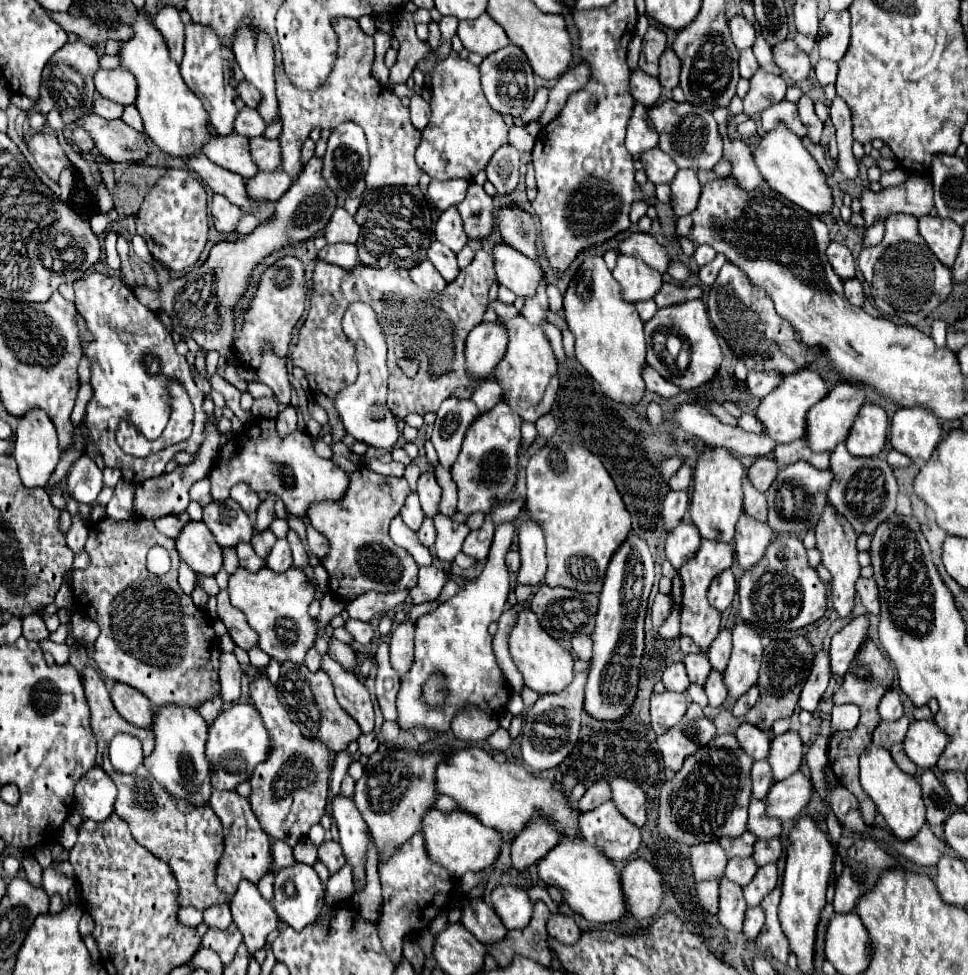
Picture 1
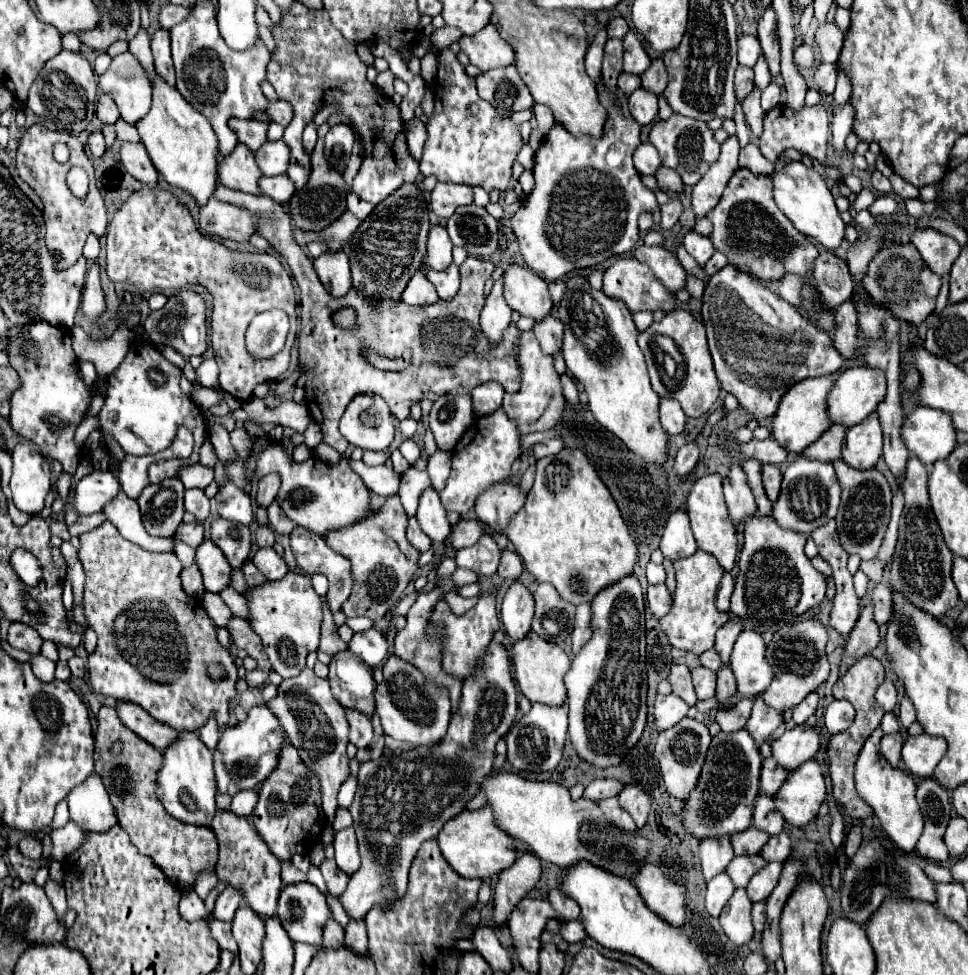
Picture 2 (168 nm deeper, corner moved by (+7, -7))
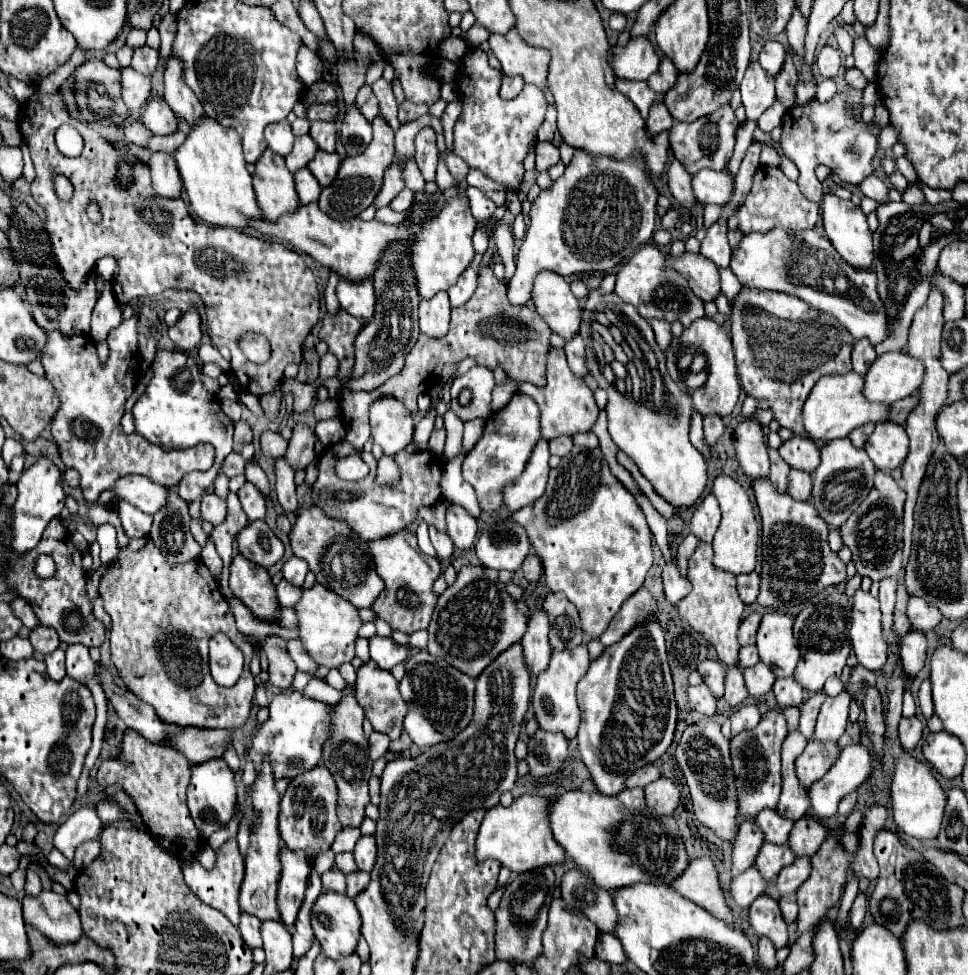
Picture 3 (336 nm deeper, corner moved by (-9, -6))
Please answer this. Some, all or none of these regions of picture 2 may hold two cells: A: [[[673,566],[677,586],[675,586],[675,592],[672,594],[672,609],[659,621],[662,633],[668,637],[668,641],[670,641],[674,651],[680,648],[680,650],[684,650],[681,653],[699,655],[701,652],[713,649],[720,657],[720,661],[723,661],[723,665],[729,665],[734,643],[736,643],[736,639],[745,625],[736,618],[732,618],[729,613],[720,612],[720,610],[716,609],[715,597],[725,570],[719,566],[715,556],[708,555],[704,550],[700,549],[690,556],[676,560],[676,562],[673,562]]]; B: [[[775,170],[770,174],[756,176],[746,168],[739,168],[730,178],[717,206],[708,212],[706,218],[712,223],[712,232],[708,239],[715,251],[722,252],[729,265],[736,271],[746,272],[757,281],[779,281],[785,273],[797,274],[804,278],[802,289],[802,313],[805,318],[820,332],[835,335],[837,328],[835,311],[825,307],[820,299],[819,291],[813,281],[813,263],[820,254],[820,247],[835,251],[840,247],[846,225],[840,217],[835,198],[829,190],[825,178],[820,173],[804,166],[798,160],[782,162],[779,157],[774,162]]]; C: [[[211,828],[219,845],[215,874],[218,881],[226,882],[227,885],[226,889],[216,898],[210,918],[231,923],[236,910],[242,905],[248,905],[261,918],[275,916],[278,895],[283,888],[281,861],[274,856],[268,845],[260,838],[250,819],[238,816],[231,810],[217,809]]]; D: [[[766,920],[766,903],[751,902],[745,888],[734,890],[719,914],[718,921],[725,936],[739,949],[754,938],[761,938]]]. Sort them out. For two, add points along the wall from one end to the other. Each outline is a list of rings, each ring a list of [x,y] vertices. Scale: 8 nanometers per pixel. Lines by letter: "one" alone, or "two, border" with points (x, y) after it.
A: two, border (731, 617), (715, 632), (713, 648)
B: two, border (767, 175), (771, 181), (771, 192), (775, 204), (799, 231), (820, 246)
C: two, border (227, 885), (232, 885), (242, 895), (245, 904)
D: two, border (753, 903), (750, 911), (753, 936)

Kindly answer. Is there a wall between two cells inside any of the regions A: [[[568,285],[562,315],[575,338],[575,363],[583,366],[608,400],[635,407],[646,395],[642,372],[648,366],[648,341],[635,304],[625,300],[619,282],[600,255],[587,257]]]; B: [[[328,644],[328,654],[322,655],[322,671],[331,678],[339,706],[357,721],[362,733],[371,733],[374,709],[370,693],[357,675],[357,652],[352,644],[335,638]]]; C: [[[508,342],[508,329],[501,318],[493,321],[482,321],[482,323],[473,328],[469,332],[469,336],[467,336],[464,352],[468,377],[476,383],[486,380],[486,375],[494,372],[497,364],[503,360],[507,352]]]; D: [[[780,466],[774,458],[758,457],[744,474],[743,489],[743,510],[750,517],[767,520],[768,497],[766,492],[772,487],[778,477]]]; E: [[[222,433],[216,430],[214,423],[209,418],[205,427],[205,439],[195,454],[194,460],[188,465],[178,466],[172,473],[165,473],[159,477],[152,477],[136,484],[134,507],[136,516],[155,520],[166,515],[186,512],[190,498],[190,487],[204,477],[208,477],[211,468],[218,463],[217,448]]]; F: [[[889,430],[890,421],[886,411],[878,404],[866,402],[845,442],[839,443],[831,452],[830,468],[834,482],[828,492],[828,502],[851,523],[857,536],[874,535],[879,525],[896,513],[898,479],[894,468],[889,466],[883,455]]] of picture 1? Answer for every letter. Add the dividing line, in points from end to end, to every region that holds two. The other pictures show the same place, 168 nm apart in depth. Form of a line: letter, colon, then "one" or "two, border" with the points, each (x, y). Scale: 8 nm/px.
A: one
B: two, border (328, 653), (342, 666), (356, 674)
C: one
D: two, border (747, 473), (750, 481), (758, 489), (765, 492)
E: one
F: two, border (844, 442), (843, 444), (854, 456), (882, 455)

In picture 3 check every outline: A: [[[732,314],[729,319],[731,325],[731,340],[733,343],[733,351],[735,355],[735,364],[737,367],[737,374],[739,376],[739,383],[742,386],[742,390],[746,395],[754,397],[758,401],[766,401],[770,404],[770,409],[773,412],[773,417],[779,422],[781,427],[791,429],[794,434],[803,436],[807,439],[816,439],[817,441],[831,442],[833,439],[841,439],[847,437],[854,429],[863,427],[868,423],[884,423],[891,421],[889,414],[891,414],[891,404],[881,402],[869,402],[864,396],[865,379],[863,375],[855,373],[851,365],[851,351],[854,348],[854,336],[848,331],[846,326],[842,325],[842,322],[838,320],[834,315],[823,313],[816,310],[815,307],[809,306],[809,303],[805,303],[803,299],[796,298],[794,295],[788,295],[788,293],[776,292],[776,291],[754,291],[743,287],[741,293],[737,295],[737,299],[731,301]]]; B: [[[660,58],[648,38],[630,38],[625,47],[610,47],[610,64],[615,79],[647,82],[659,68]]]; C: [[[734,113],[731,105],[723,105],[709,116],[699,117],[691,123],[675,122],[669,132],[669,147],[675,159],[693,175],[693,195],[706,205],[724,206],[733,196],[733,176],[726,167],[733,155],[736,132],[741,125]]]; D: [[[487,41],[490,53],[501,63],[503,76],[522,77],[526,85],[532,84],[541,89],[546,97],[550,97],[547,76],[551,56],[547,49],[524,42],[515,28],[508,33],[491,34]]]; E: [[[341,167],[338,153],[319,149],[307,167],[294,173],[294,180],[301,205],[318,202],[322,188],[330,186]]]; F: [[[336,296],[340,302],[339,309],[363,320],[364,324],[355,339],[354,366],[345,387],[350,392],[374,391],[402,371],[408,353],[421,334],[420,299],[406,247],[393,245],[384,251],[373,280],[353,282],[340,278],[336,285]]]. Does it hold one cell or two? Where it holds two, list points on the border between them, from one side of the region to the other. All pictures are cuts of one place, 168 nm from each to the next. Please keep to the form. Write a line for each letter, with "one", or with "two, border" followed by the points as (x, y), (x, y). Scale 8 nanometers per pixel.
A: two, border (852, 370), (844, 374), (825, 374), (807, 394), (802, 406), (802, 424), (812, 438)
B: one
C: two, border (725, 168), (716, 170), (707, 167), (698, 170), (693, 176)
D: one
E: two, border (308, 166), (307, 168), (311, 174), (323, 187)
F: two, border (373, 280), (375, 311), (371, 319), (364, 325)

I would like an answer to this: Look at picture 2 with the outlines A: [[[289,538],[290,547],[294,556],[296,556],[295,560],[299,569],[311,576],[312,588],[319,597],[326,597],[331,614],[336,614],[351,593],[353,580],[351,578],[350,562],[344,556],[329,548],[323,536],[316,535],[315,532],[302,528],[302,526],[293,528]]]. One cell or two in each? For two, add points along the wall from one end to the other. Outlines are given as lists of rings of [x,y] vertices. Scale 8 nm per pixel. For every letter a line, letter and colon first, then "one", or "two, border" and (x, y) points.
A: two, border (310, 575), (318, 572), (327, 579), (329, 585), (326, 596)

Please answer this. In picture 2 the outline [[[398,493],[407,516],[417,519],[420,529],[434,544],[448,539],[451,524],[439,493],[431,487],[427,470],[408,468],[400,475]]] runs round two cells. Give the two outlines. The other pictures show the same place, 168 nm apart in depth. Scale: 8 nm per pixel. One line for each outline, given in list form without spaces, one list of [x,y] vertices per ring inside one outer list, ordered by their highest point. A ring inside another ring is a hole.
[[[410,467],[400,475],[398,493],[407,516],[415,517],[420,495],[429,487],[431,481],[427,470]]]
[[[435,488],[424,489],[420,495],[415,518],[420,529],[432,539],[434,544],[443,543],[450,536],[451,524],[447,518],[447,511]]]

